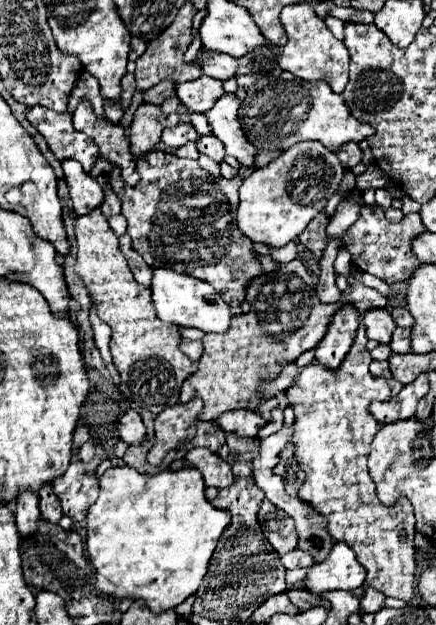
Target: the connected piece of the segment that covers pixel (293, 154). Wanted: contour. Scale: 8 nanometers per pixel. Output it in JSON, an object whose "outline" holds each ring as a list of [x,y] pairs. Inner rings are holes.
{"outline":[[[297,142],[295,146],[283,150],[275,160],[263,168],[255,168],[239,188],[239,208],[237,208],[237,226],[253,242],[265,242],[269,246],[285,246],[295,240],[305,226],[327,206],[327,200],[339,190],[345,168],[341,166],[337,154],[325,150],[321,142]]]}

